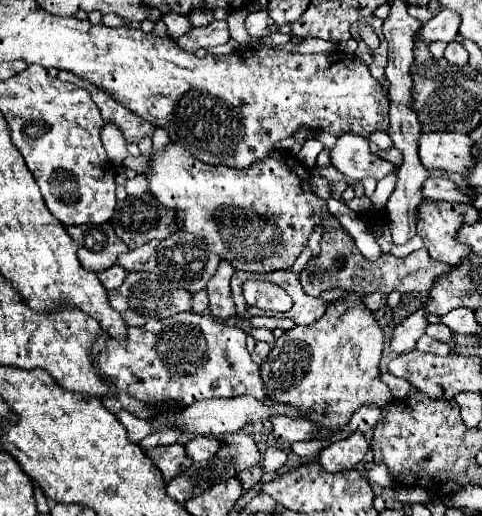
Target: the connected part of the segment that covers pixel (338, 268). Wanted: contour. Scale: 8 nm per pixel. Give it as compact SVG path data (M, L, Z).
M332 228L332 230L324 232L320 238L320 248L322 248L320 254L312 256L308 260L308 264L302 268L302 272L298 274L298 280L304 286L304 290L314 296L318 296L324 290L332 290L332 288L360 290L364 294L372 294L372 292L390 294L396 288L402 294L416 292L416 296L420 300L426 300L434 278L438 278L440 274L450 270L448 264L432 260L424 248L416 250L412 254L412 260L400 260L390 254L382 254L378 260L370 262L366 256L362 256L356 242L352 240L352 236L346 234L342 228Z

